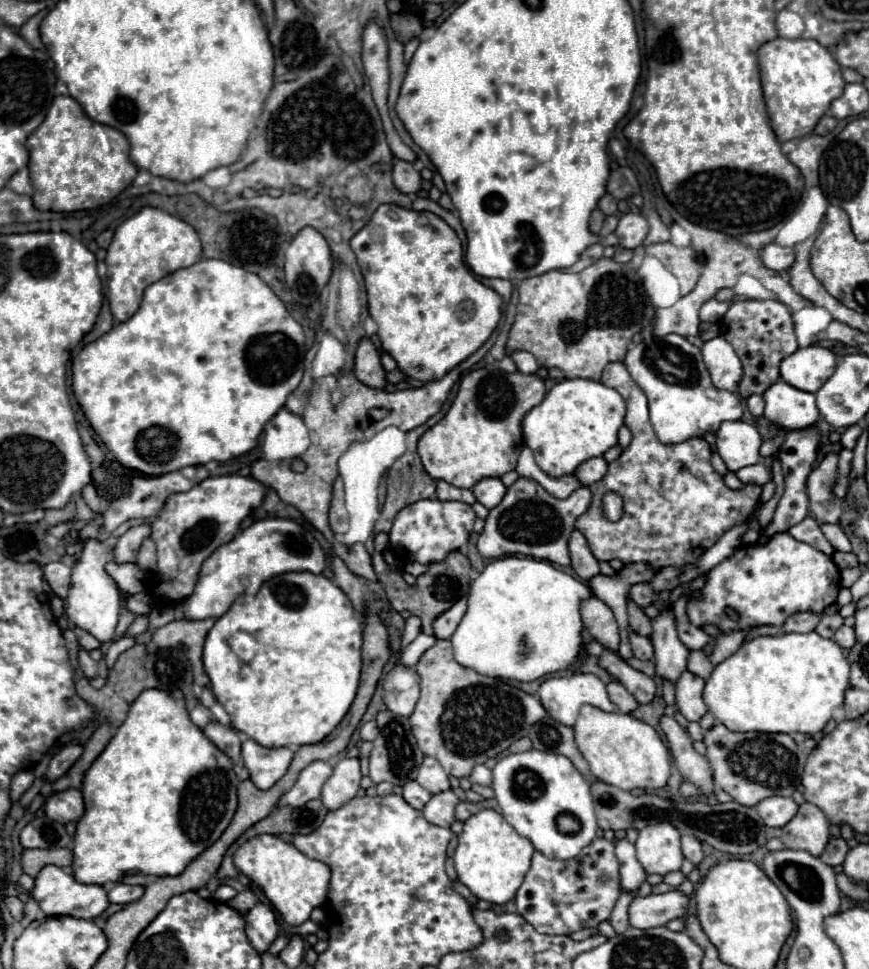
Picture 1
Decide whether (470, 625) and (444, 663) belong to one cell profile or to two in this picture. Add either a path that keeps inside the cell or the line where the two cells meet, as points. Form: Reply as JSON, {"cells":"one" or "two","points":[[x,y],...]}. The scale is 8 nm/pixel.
{"cells":"two","points":[[450,640],[453,646],[454,658],[459,662],[459,665],[475,670],[475,673],[479,673],[483,677],[508,680],[513,683]]}

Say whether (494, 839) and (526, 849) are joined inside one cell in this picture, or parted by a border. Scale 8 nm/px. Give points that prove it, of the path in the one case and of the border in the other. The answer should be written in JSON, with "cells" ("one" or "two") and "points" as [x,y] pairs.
{"cells":"one","points":[[502,860],[524,854]]}

